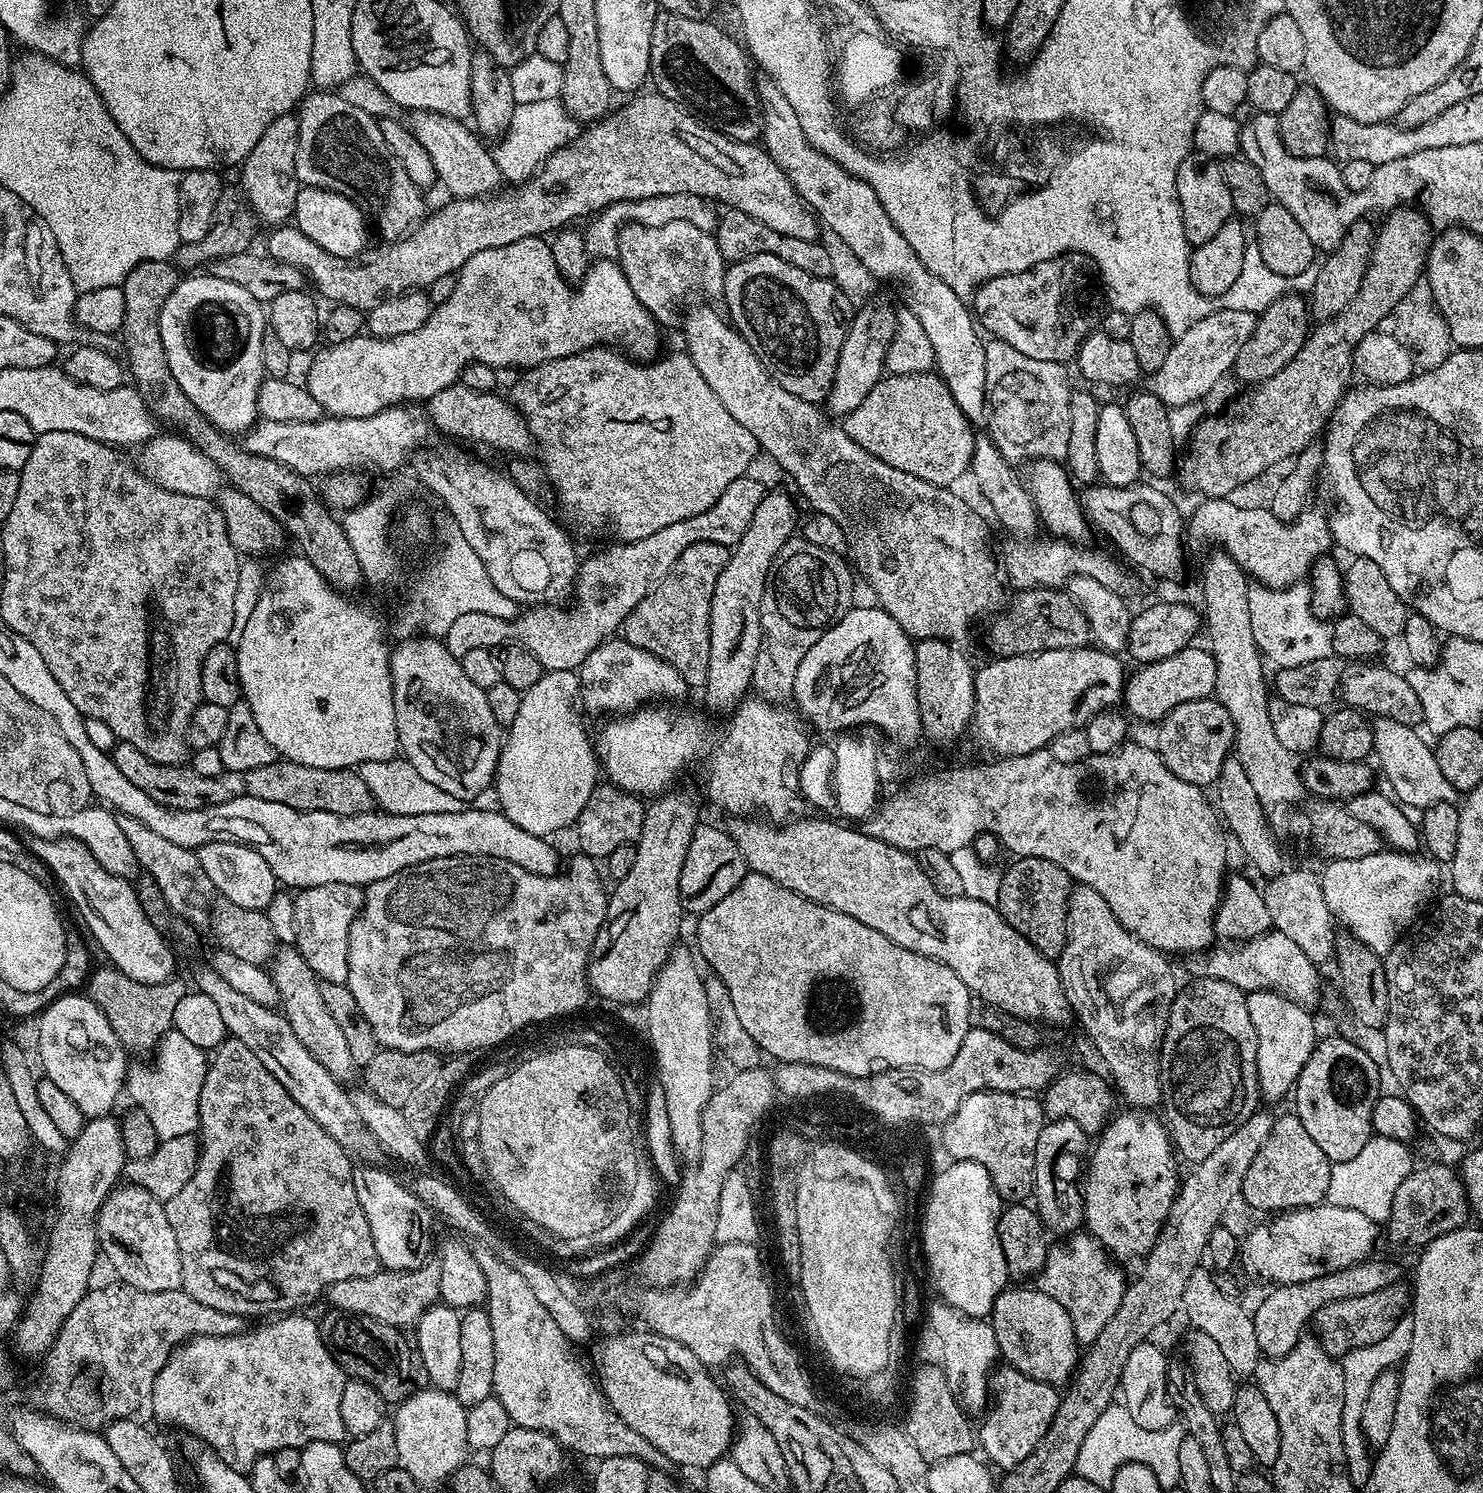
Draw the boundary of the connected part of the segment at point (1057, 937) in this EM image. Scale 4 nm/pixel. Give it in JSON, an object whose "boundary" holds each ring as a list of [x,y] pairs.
{"boundary":[[[1044,858],[1015,859],[1000,879],[997,908],[1006,922],[1027,938],[1039,952],[1052,958],[1059,955],[1067,940],[1064,909],[1072,889],[1072,879],[1060,866]]]}

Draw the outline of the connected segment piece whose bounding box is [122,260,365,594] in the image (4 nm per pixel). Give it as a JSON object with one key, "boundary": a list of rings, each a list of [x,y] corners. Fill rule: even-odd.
{"boundary":[[[144,260],[134,266],[134,270],[130,270],[124,280],[122,287],[126,298],[126,318],[122,337],[124,336],[124,352],[128,355],[126,368],[130,373],[131,383],[161,421],[169,420],[170,423],[176,424],[175,431],[195,448],[199,448],[202,454],[206,454],[206,458],[210,458],[214,466],[218,466],[223,479],[231,487],[246,494],[246,498],[262,506],[262,510],[280,521],[285,533],[291,539],[292,536],[296,539],[296,544],[300,547],[297,549],[312,563],[314,570],[322,574],[324,580],[337,592],[352,594],[356,587],[365,583],[357,555],[347,542],[341,521],[327,512],[329,509],[321,500],[317,489],[316,492],[312,489],[313,481],[270,458],[262,458],[248,452],[239,443],[231,444],[228,441],[231,439],[225,438],[220,430],[198,411],[194,402],[190,402],[190,398],[182,394],[178,382],[174,382],[160,341],[160,327],[156,324],[162,303],[162,291],[160,292],[156,284],[171,285],[177,279],[176,275],[178,276],[178,269],[175,263],[166,260]],[[136,284],[148,285],[136,292]]]}

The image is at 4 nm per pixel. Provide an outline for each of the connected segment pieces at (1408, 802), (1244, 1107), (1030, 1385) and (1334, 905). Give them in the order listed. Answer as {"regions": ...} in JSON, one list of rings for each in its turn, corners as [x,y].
{"regions":[[[[1377,719],[1373,723],[1372,751],[1374,760],[1378,768],[1378,763],[1380,763],[1380,768],[1384,771],[1389,786],[1392,787],[1391,795],[1403,806],[1418,806],[1423,809],[1438,806],[1438,802],[1456,804],[1457,790],[1454,786],[1450,786],[1450,781],[1438,767],[1438,758],[1433,745],[1427,744],[1416,731],[1417,729],[1413,725],[1393,720]]],[[[1196,978],[1191,982],[1193,984],[1188,984],[1185,988],[1183,985],[1177,991],[1174,1002],[1170,1006],[1170,1018],[1164,1031],[1164,1040],[1160,1043],[1160,1095],[1165,1116],[1163,1119],[1166,1121],[1166,1128],[1170,1133],[1175,1151],[1183,1159],[1185,1156],[1188,1162],[1195,1162],[1214,1154],[1214,1150],[1218,1150],[1218,1146],[1222,1146],[1222,1142],[1226,1142],[1226,1138],[1230,1138],[1230,1134],[1234,1134],[1234,1130],[1238,1130],[1238,1126],[1242,1126],[1246,1118],[1250,1118],[1257,1112],[1259,1104],[1256,1103],[1261,1103],[1262,1097],[1258,1086],[1258,1038],[1254,1034],[1254,1022],[1250,1022],[1250,1010],[1246,1010],[1245,992],[1238,990],[1238,986],[1230,986],[1230,982],[1221,980]]],[[[1011,1366],[997,1367],[991,1373],[990,1388],[995,1399],[997,1396],[1000,1401],[997,1404],[995,1401],[987,1409],[983,1417],[985,1420],[978,1424],[978,1444],[979,1447],[980,1444],[984,1447],[983,1455],[993,1465],[996,1463],[1000,1470],[1011,1470],[1018,1467],[1022,1458],[1030,1454],[1030,1450],[1034,1450],[1034,1446],[1050,1426],[1060,1405],[1061,1393],[1053,1385],[1038,1382]]],[[[1395,850],[1370,854],[1370,858],[1329,860],[1323,866],[1324,872],[1319,873],[1320,885],[1333,917],[1342,920],[1355,939],[1382,958],[1417,923],[1420,907],[1432,895],[1437,895],[1436,883],[1440,880],[1441,868],[1427,855]]]]}

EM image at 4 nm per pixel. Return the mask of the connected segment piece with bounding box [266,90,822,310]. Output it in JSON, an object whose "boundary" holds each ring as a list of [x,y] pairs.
{"boundary":[[[655,90],[648,91],[640,94],[645,96],[637,95],[632,98],[637,100],[630,101],[621,112],[613,111],[607,118],[585,127],[575,139],[548,157],[535,176],[531,176],[523,184],[515,185],[511,189],[513,192],[508,192],[505,196],[489,194],[469,200],[449,199],[449,204],[442,205],[433,216],[425,215],[399,240],[381,243],[381,248],[369,247],[354,258],[338,258],[326,254],[326,250],[310,242],[310,238],[306,238],[306,234],[302,234],[295,226],[276,226],[269,231],[272,233],[268,236],[267,255],[303,272],[311,283],[312,280],[316,283],[317,290],[328,302],[369,310],[392,296],[427,289],[438,278],[459,273],[460,267],[470,262],[474,254],[482,254],[482,250],[510,246],[531,236],[543,237],[548,234],[544,232],[555,233],[571,225],[568,223],[579,216],[588,218],[603,212],[611,204],[621,204],[627,200],[653,200],[659,196],[699,196],[705,202],[717,200],[724,204],[725,209],[733,208],[750,218],[758,218],[762,226],[770,226],[770,230],[778,230],[778,234],[803,240],[817,239],[816,235],[822,232],[822,225],[816,213],[797,194],[788,175],[781,170],[778,162],[774,162],[774,158],[770,158],[764,147],[756,142],[731,140],[708,127],[683,103],[661,96]]]}

